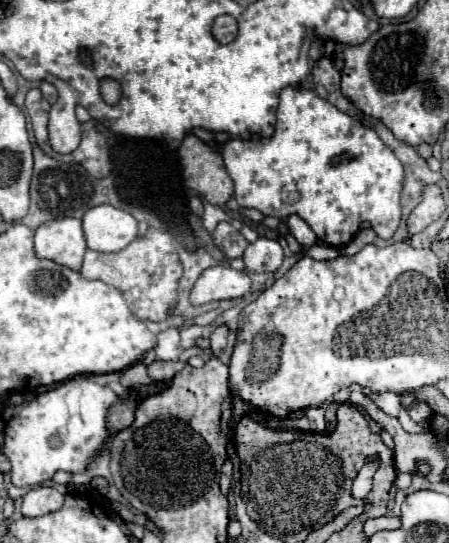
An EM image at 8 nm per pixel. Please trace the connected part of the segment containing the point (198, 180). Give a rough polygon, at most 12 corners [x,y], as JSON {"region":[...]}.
{"region":[[194,134],[178,152],[186,186],[226,204],[234,184],[222,156]]}

